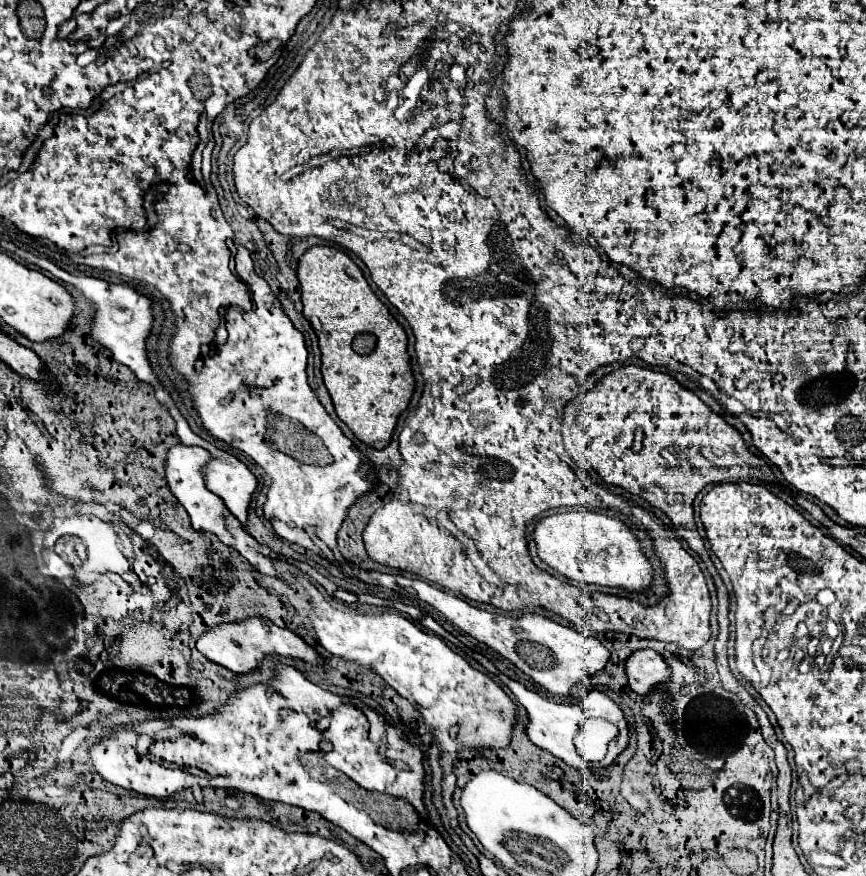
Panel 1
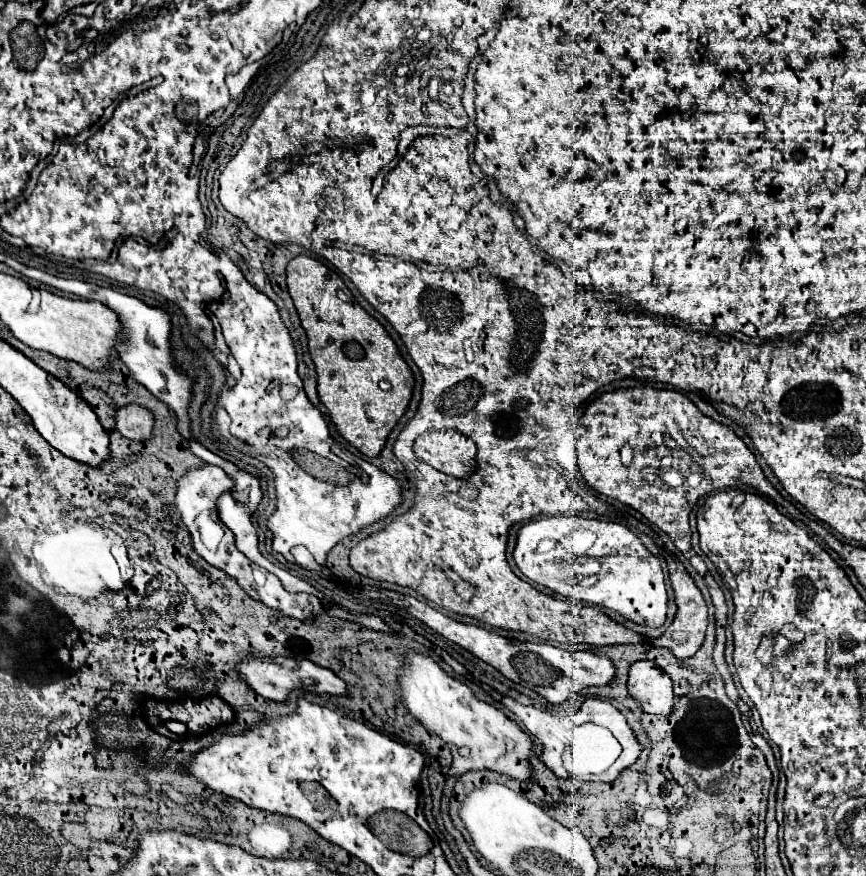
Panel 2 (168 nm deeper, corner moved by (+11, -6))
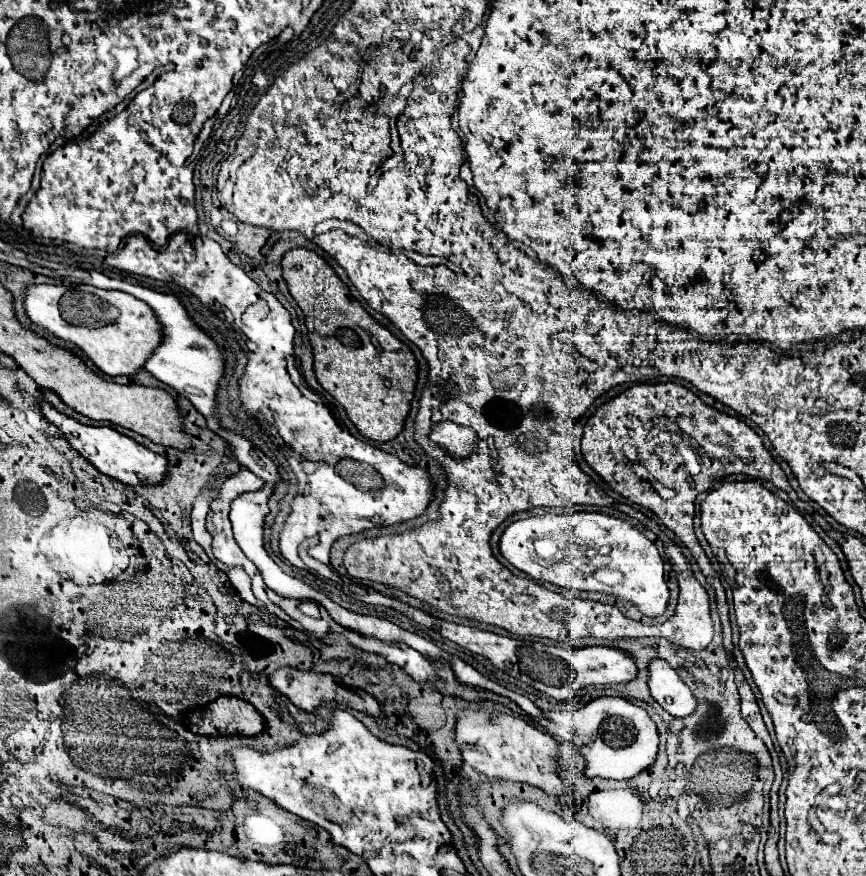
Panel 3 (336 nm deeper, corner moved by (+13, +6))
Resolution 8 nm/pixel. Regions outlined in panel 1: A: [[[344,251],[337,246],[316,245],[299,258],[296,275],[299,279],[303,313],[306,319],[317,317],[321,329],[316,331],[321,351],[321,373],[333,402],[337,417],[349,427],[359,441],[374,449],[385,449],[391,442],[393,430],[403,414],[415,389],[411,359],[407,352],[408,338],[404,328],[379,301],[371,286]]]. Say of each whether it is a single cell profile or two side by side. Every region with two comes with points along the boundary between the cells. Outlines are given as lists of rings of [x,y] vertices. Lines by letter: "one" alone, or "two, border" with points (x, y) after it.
A: one

